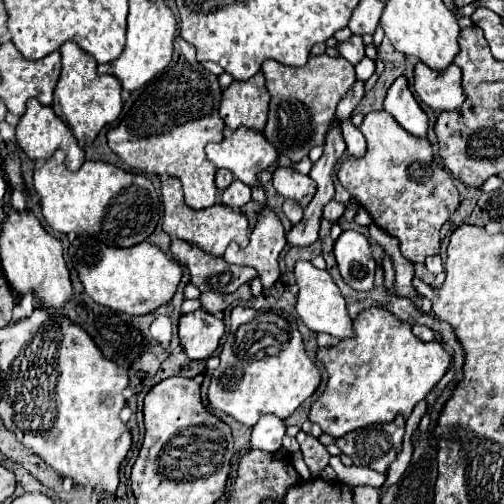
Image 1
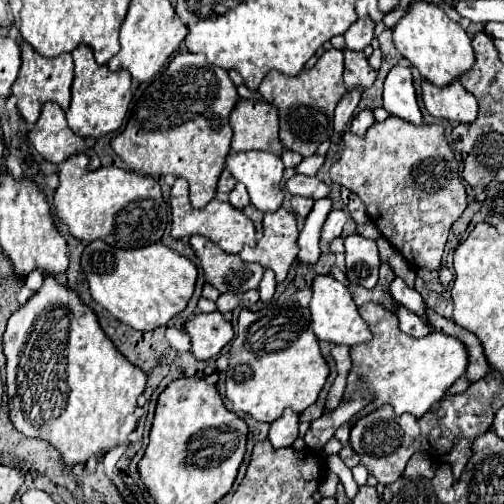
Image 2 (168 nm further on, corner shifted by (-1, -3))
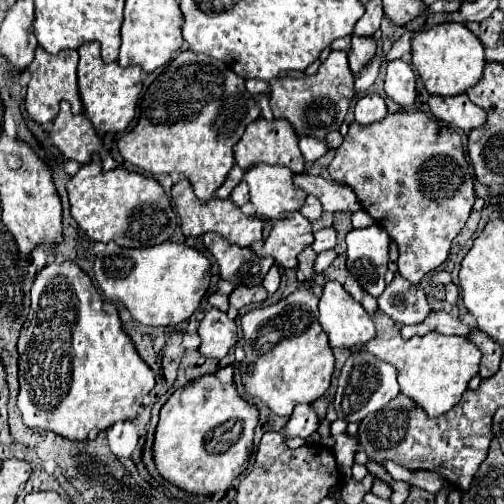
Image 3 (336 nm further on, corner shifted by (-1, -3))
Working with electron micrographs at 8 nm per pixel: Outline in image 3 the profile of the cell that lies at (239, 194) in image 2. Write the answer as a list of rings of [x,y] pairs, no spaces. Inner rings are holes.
[[[241,181],[241,183],[233,189],[231,201],[233,201],[237,207],[243,207],[243,205],[249,201],[249,191],[247,191],[247,183],[245,183],[245,181]]]

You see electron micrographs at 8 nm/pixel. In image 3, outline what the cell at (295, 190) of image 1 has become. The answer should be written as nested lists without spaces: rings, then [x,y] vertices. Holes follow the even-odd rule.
[[[299,173],[293,177],[295,187],[303,189],[307,195],[315,195],[321,205],[323,211],[359,211],[361,203],[357,199],[357,195],[349,189],[349,187],[341,187],[335,181],[323,179],[319,175],[307,175],[307,173]]]

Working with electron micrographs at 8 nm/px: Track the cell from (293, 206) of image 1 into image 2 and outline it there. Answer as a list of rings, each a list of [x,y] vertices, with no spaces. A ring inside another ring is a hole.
[[[293,197],[293,199],[291,199],[293,213],[295,213],[295,215],[301,215],[301,217],[307,217],[307,215],[309,215],[313,203],[315,203],[315,201],[309,199],[309,197]]]

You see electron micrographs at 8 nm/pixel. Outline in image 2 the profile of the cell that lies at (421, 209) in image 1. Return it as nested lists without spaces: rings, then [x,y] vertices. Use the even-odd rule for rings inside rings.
[[[387,117],[381,123],[375,123],[365,135],[343,133],[343,151],[339,159],[331,165],[329,175],[335,183],[357,193],[367,207],[369,221],[381,231],[381,235],[399,251],[409,265],[415,269],[439,269],[447,235],[451,225],[461,217],[467,207],[467,191],[459,175],[459,163],[455,153],[445,139],[445,127],[439,123],[421,123],[413,125],[399,117]]]

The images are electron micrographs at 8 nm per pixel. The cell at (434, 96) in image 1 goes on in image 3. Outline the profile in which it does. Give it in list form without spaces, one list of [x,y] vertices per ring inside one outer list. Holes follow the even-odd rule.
[[[465,93],[455,97],[431,95],[427,105],[439,121],[443,121],[449,127],[459,127],[465,133],[469,133],[475,127],[481,127],[487,119],[485,111],[475,103],[471,103],[471,99]]]

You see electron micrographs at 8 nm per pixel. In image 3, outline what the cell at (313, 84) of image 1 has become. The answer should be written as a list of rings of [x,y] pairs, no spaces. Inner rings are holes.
[[[331,51],[331,55],[321,63],[315,75],[311,77],[277,77],[271,81],[271,111],[275,117],[285,117],[291,127],[295,129],[297,137],[313,137],[313,139],[325,139],[329,131],[335,131],[341,127],[345,113],[349,109],[351,99],[355,97],[353,91],[353,75],[347,65],[347,53],[345,51]]]

